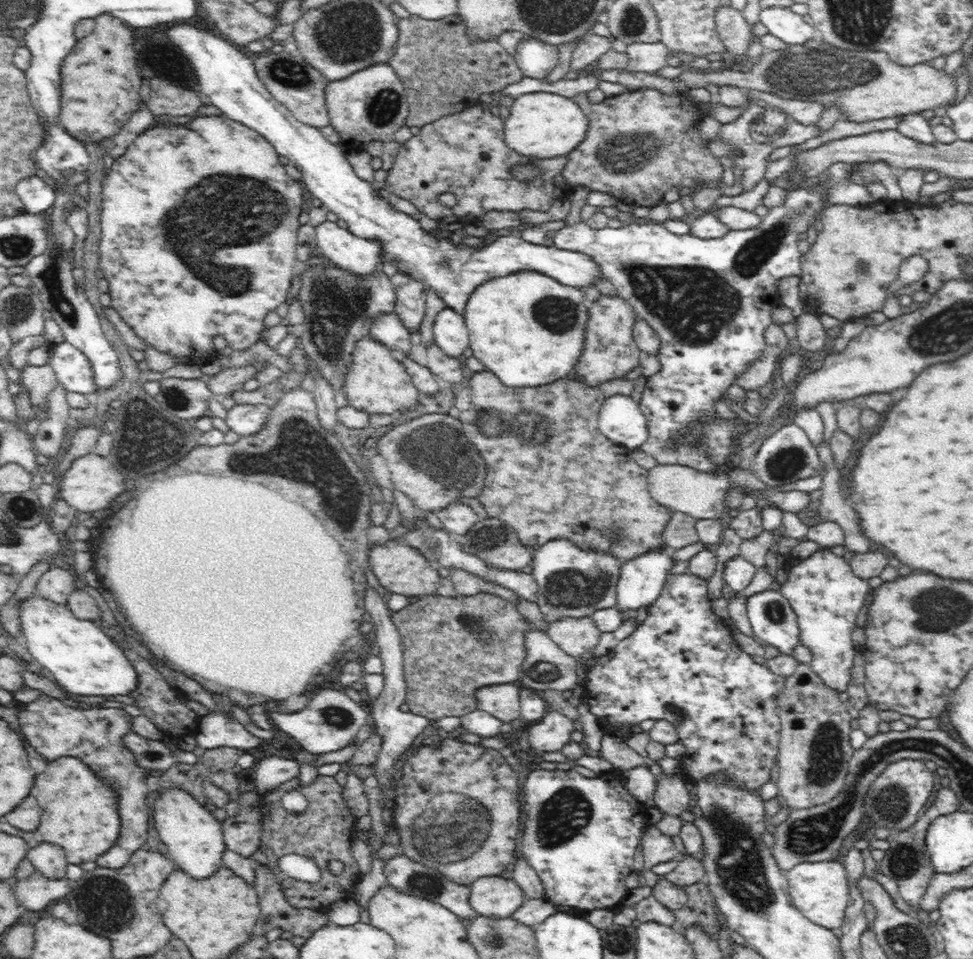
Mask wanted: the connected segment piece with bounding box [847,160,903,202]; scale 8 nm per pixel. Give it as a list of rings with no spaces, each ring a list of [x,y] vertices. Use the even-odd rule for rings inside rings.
[[[868,160],[868,162],[860,162],[850,165],[847,174],[848,179],[852,183],[864,185],[868,183],[882,183],[887,190],[887,198],[901,202],[903,200],[903,192],[898,183],[898,175],[900,171],[896,167],[892,167],[883,160]]]

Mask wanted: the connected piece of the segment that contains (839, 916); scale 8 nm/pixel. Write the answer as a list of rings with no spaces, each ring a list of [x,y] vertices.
[[[834,861],[804,862],[786,872],[789,896],[801,914],[826,929],[841,928],[850,900],[849,878],[842,863]]]

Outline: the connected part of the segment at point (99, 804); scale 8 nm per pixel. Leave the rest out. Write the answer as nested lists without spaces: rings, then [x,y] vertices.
[[[74,757],[58,758],[60,764],[46,774],[38,776],[34,796],[42,808],[42,820],[38,832],[44,842],[58,844],[66,850],[69,864],[80,865],[96,860],[104,854],[120,832],[118,802],[110,788],[92,772],[92,769]]]

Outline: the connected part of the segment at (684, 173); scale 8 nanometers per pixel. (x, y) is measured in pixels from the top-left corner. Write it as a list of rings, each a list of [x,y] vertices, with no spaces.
[[[642,88],[642,90],[627,90],[622,92],[622,94],[616,94],[616,96],[606,97],[602,102],[597,104],[592,104],[588,101],[586,93],[577,94],[573,99],[580,105],[580,108],[584,111],[587,116],[587,122],[589,126],[587,128],[586,136],[582,139],[582,142],[568,154],[568,160],[566,167],[561,171],[561,174],[566,179],[566,182],[570,184],[573,188],[577,186],[583,186],[591,188],[592,191],[598,190],[598,192],[606,192],[606,194],[611,194],[615,196],[618,201],[642,205],[647,207],[652,207],[656,203],[662,202],[664,194],[671,188],[690,188],[692,196],[698,189],[705,187],[705,185],[712,181],[719,181],[724,172],[724,167],[719,163],[719,157],[713,156],[711,150],[709,150],[708,142],[704,140],[699,132],[700,121],[704,118],[702,109],[702,104],[696,102],[692,99],[688,92],[676,92],[676,94],[666,94],[665,92],[660,92],[655,88]]]

